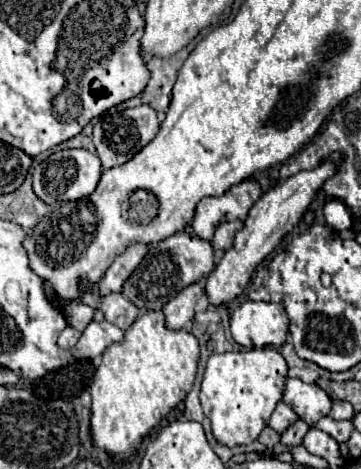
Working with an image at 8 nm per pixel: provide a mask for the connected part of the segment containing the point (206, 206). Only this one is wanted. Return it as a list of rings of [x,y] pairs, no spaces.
[[[244,179],[242,183],[230,187],[220,197],[206,197],[196,207],[196,217],[192,221],[192,229],[200,239],[212,241],[214,229],[224,221],[244,221],[248,209],[262,195],[260,183],[254,179]]]

